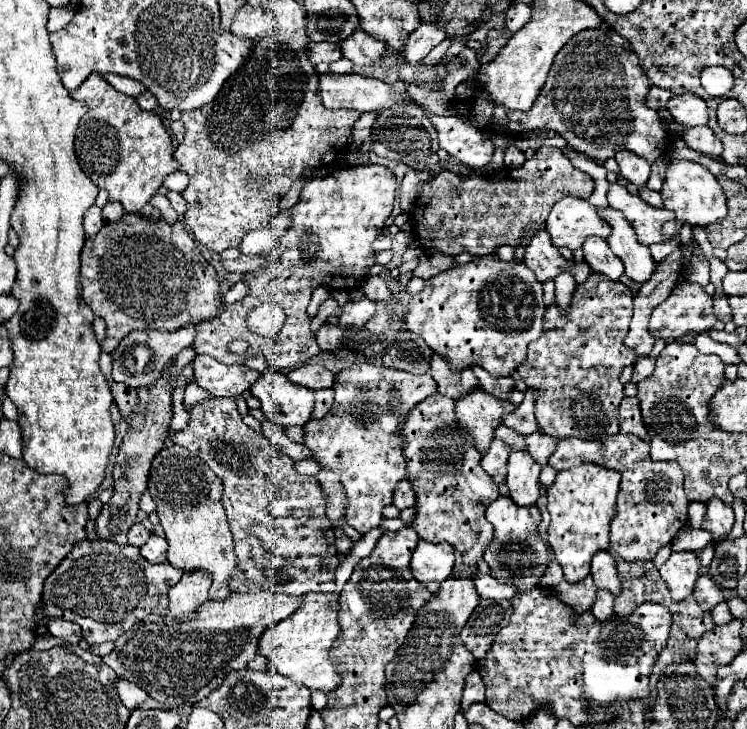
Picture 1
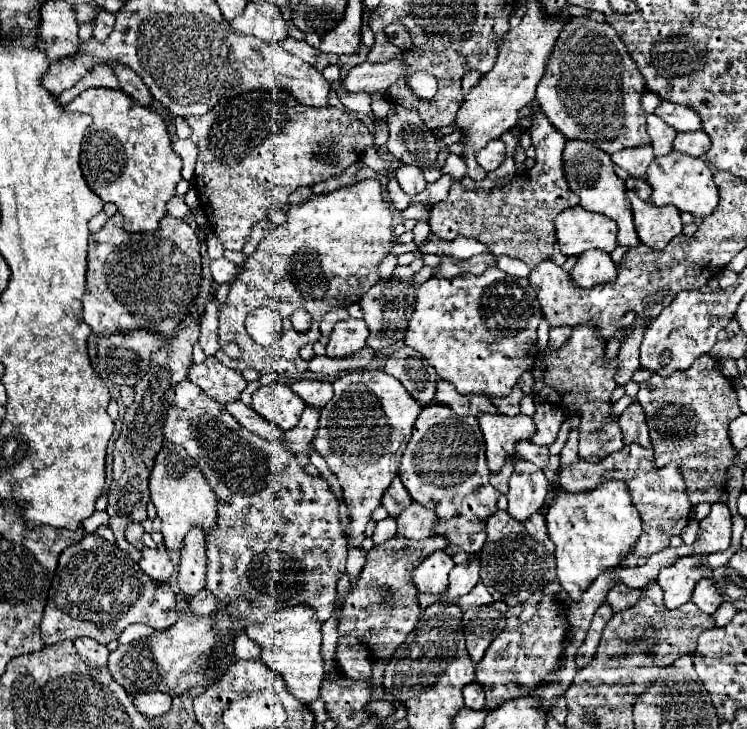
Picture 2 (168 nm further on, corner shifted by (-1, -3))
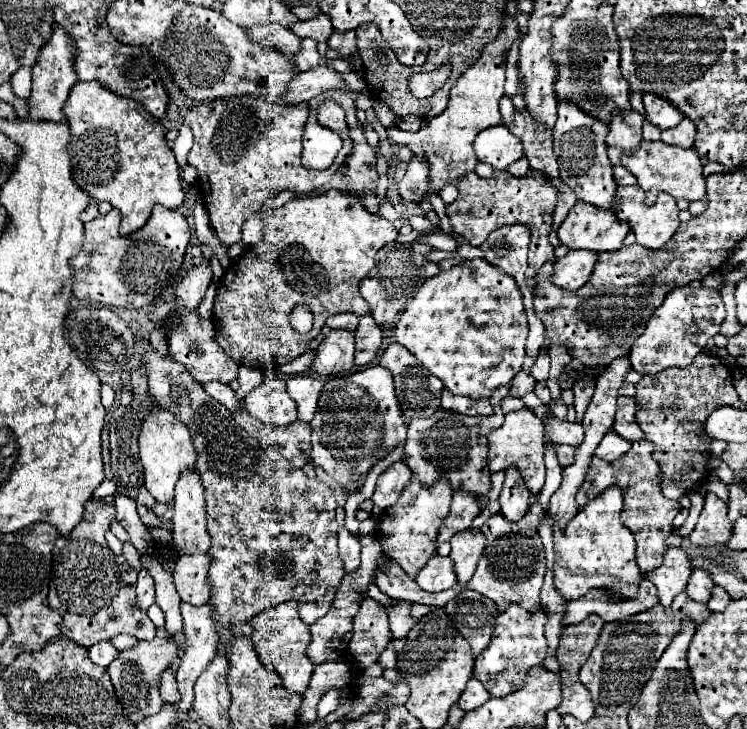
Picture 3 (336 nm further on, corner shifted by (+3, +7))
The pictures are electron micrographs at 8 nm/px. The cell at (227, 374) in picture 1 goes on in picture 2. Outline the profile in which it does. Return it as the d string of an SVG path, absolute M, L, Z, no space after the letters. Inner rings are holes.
M208 356L202 364L192 364L188 370L188 380L220 404L238 400L248 384L240 372L220 364L214 356Z

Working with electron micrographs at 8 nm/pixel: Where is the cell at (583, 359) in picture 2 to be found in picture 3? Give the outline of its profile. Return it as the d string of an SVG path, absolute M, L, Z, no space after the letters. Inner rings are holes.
M610 430L610 432L602 438L602 442L598 444L598 448L596 448L596 456L600 456L602 460L612 462L612 460L620 458L624 452L628 452L630 446L632 446L632 442L624 440L624 438L618 436L614 430Z

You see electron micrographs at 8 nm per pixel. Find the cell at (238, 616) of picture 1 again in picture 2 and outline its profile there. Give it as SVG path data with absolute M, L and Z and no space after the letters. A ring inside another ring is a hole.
M184 612L174 626L160 630L150 638L140 638L136 642L122 644L116 652L110 654L108 670L128 694L160 690L170 696L182 696L194 686L208 686L212 682L208 670L208 656L212 652L212 646L218 646L222 642L220 636L212 630L212 626L212 614L194 616L190 612Z

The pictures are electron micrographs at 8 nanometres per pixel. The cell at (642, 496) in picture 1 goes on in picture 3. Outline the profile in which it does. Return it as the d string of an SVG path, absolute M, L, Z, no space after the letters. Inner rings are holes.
M648 440L634 442L630 452L626 452L624 456L620 456L614 462L606 462L606 460L600 460L594 456L590 462L586 480L580 488L580 492L576 494L578 506L582 508L588 500L598 496L608 484L620 484L624 488L622 520L624 520L624 526L630 528L630 532L636 538L636 562L640 566L640 572L648 574L648 572L652 572L652 568L658 568L662 564L664 554L668 550L666 538L672 534L672 520L680 512L680 502L664 498L664 494L660 490L660 484L662 484L660 466L652 458L652 444Z

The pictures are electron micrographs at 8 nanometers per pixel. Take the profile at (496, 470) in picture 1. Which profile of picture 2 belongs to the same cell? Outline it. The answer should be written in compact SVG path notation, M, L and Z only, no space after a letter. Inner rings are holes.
M508 460L506 468L504 468L500 474L492 474L492 476L490 476L492 486L494 486L498 492L502 492L502 494L508 492L508 478L510 478L510 474L512 474L512 466L514 466L514 460Z

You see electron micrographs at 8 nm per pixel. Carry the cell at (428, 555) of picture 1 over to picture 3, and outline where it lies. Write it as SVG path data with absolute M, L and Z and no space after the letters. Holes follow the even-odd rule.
M434 554L424 568L416 574L416 584L428 592L442 592L456 584L456 574L452 570L452 560L448 556Z

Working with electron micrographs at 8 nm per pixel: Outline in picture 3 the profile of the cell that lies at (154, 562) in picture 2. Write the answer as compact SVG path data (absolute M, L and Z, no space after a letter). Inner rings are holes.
M142 566L138 570L138 582L136 582L136 604L140 608L150 608L156 602L156 594L154 594L154 578L150 576L150 572Z

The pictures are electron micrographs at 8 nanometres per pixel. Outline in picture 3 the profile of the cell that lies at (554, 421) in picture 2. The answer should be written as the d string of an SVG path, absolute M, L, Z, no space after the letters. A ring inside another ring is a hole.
M552 414L542 416L544 420L544 436L546 440L554 442L554 444L580 444L580 440L584 438L584 426L578 422L566 422L566 420L558 420Z

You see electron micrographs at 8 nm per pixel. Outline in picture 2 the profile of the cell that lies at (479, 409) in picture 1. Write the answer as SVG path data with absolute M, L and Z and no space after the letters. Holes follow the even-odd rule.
M480 414L478 422L484 432L486 460L492 472L500 472L506 458L516 456L516 442L530 440L536 434L536 424L526 414Z

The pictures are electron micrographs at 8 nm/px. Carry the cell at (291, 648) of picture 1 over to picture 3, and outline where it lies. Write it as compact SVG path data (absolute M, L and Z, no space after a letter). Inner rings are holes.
M284 602L278 604L276 608L268 608L258 612L252 618L252 644L258 652L258 656L270 666L270 670L274 670L276 674L280 674L284 686L296 694L304 694L308 690L312 672L314 672L314 664L306 654L306 648L310 644L310 626L304 624L298 616L298 608L300 604L296 602Z

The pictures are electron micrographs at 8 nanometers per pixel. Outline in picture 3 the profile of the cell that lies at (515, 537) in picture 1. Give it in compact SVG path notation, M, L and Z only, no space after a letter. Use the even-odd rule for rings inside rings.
M528 510L528 514L520 522L510 522L502 514L494 514L482 526L486 548L472 580L468 582L468 588L494 600L498 612L504 612L506 606L512 602L530 612L532 608L536 608L536 604L540 604L540 588L546 574L546 556L536 530L538 516L540 514Z

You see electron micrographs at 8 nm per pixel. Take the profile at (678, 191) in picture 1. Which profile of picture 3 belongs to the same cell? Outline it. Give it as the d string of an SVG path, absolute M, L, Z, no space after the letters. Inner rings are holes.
M660 140L658 142L642 142L638 152L622 154L622 166L628 168L636 176L638 186L642 190L646 190L648 198L658 196L658 192L668 192L676 200L684 198L688 202L706 198L706 178L702 174L704 164L702 164L700 154L694 148L684 150L684 148L668 146Z

